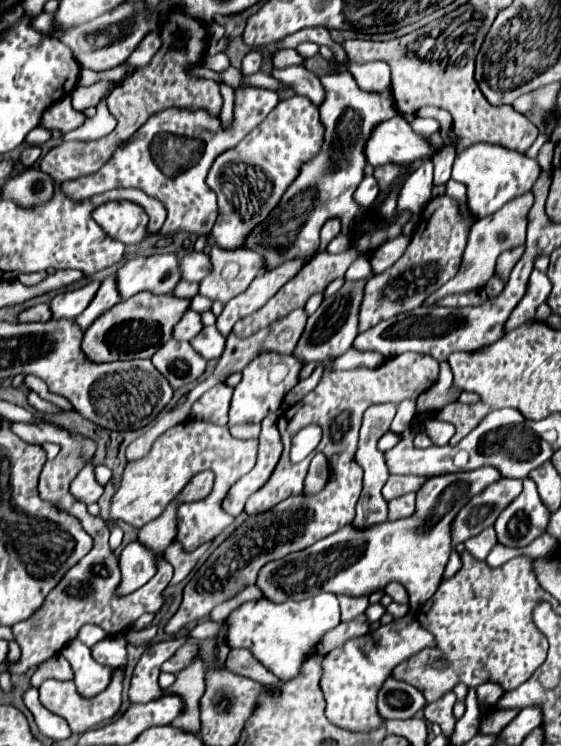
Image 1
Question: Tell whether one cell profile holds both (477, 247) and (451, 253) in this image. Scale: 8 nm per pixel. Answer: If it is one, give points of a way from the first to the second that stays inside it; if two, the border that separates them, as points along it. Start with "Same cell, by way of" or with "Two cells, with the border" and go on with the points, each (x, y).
Two cells, with the border (424, 306), (424, 302), (437, 289), (440, 289), (447, 281), (454, 279), (455, 275), (459, 272), (462, 256), (468, 243), (468, 236), (477, 217)

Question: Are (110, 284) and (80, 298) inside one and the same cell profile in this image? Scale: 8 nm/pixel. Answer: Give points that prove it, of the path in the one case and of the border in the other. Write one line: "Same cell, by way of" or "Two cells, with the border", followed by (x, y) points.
Two cells, with the border (75, 320), (92, 303), (92, 300), (95, 298), (95, 295), (99, 290), (100, 283)

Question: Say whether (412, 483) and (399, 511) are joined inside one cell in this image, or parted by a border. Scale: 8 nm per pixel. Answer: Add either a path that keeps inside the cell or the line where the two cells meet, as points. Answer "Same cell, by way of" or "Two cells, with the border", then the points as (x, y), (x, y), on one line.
Two cells, with the border (388, 502), (391, 501), (391, 499), (396, 499), (397, 497), (402, 497), (403, 495), (408, 495), (409, 493), (416, 492)

